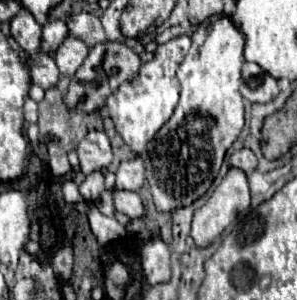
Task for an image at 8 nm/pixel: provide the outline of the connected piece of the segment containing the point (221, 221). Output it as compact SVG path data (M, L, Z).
M229 168L207 204L203 204L193 216L191 236L195 244L201 248L209 246L245 208L249 208L247 176L239 168Z

